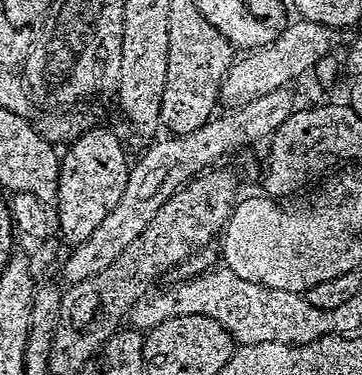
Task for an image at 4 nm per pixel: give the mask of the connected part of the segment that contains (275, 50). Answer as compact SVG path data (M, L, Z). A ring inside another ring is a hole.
M302 20L288 21L287 27L279 35L277 40L273 40L267 46L259 50L248 50L242 56L236 57L232 61L231 67L227 69L227 75L223 77L223 83L219 89L219 102L227 105L227 108L238 108L246 102L256 102L265 92L273 92L277 88L294 83L294 78L299 78L303 73L314 71L315 66L325 57L326 54L338 51L338 46L342 44L344 35L338 30L321 24L313 24Z

